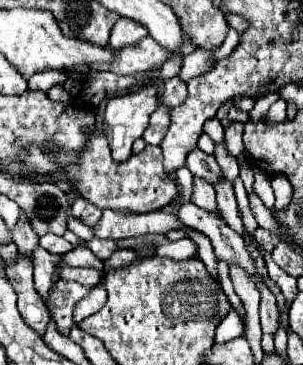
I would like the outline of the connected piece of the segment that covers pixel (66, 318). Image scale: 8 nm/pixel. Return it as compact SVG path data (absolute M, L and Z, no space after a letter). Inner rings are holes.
M59 280L51 288L51 292L47 296L47 306L49 306L53 322L57 324L57 330L63 336L69 336L69 330L73 326L73 306L89 290L91 288L85 288L85 286L79 286L77 282L67 282L67 280Z

